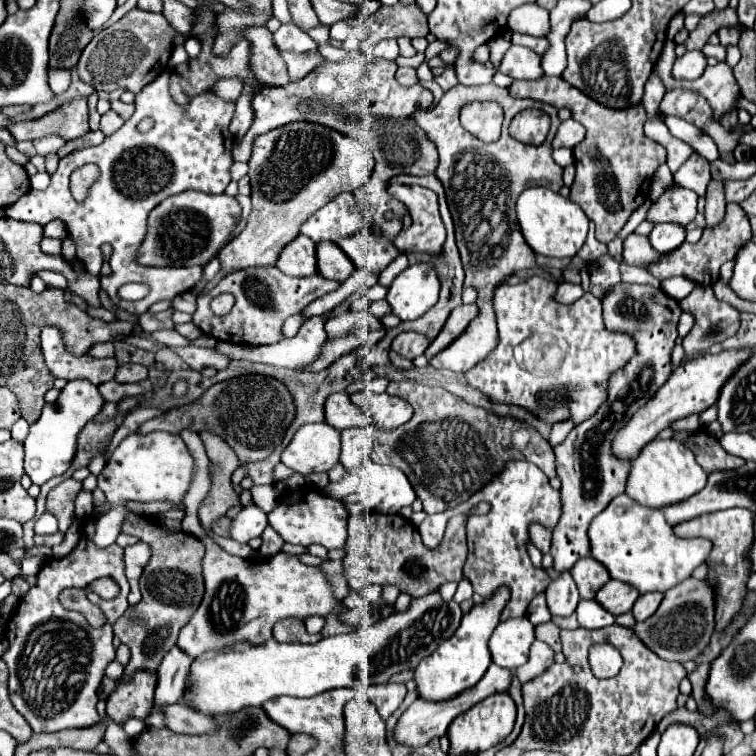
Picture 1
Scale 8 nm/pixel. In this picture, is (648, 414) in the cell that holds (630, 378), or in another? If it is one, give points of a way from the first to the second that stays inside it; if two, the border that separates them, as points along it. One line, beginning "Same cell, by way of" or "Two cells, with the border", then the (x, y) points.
Two cells, with the border (624, 427), (626, 427), (627, 421), (645, 403), (650, 402), (653, 395), (656, 395), (656, 392), (664, 384)

